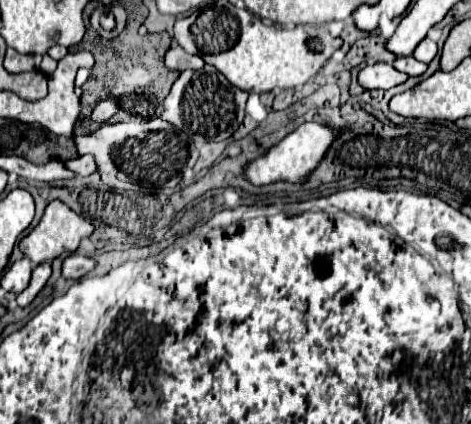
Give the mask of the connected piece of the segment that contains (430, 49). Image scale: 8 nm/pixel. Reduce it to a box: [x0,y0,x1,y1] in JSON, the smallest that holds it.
[413,38,437,64]

